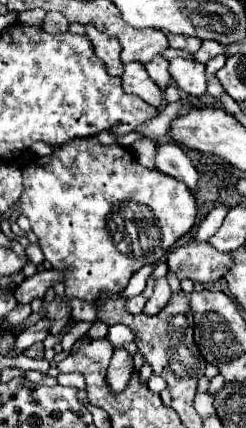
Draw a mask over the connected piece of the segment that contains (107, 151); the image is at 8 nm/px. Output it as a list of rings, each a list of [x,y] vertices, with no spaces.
[[[87,138],[87,140],[73,140],[73,142],[67,142],[63,146],[59,146],[51,156],[43,156],[43,158],[37,158],[33,160],[31,164],[27,164],[23,168],[23,182],[25,182],[25,190],[21,194],[21,204],[17,206],[17,210],[21,214],[25,214],[29,220],[31,220],[31,230],[33,234],[39,238],[39,246],[45,254],[45,258],[51,262],[53,270],[63,270],[63,284],[65,284],[65,294],[67,298],[77,298],[77,300],[87,300],[87,302],[95,302],[99,298],[101,292],[123,292],[129,278],[133,276],[133,272],[137,272],[141,266],[145,264],[155,264],[159,262],[167,250],[181,238],[185,236],[191,226],[195,224],[195,214],[197,214],[197,204],[195,204],[195,198],[191,194],[191,190],[183,184],[183,182],[177,182],[175,178],[169,178],[167,174],[161,174],[157,170],[149,170],[145,166],[141,166],[135,156],[127,150],[127,148],[121,148],[117,144],[111,144],[111,146],[103,146],[97,142],[97,138]]]

